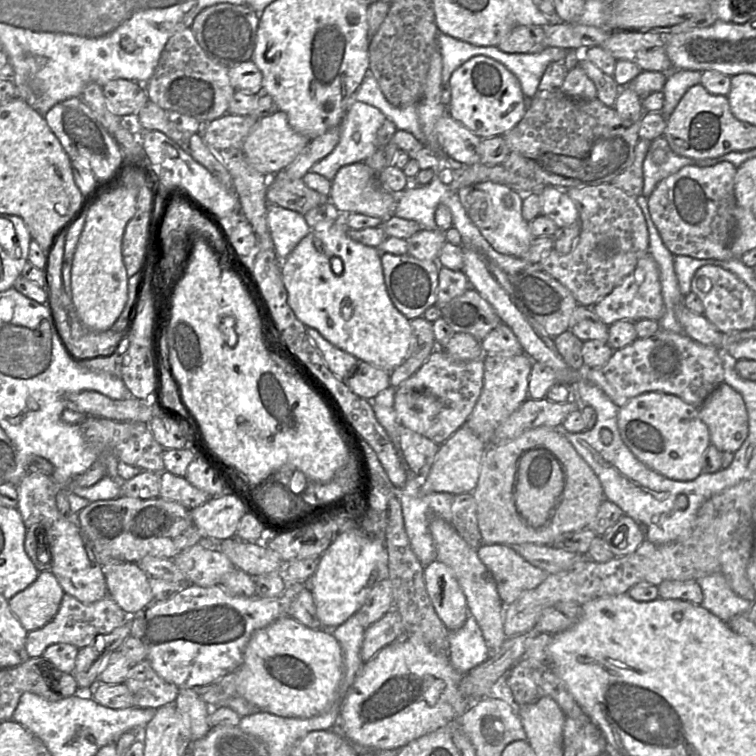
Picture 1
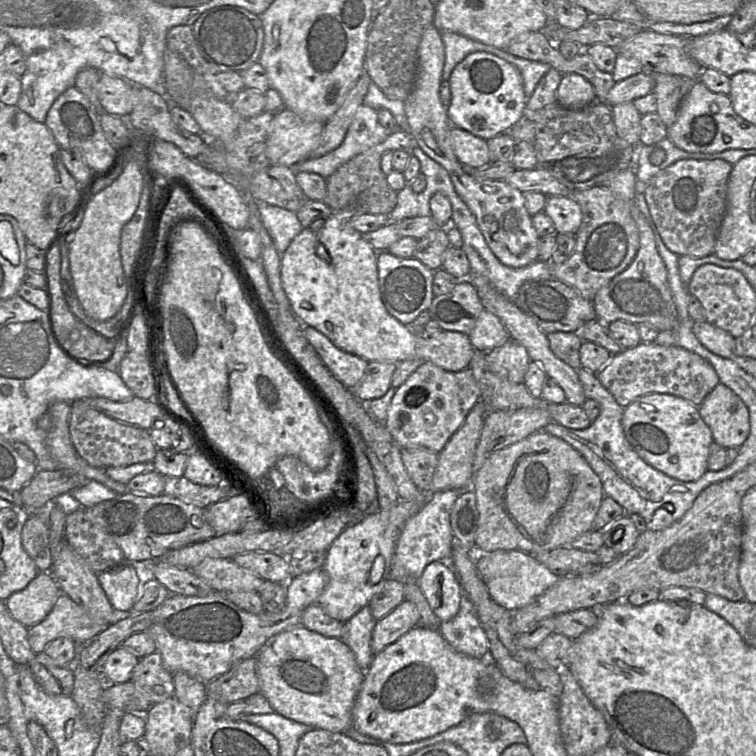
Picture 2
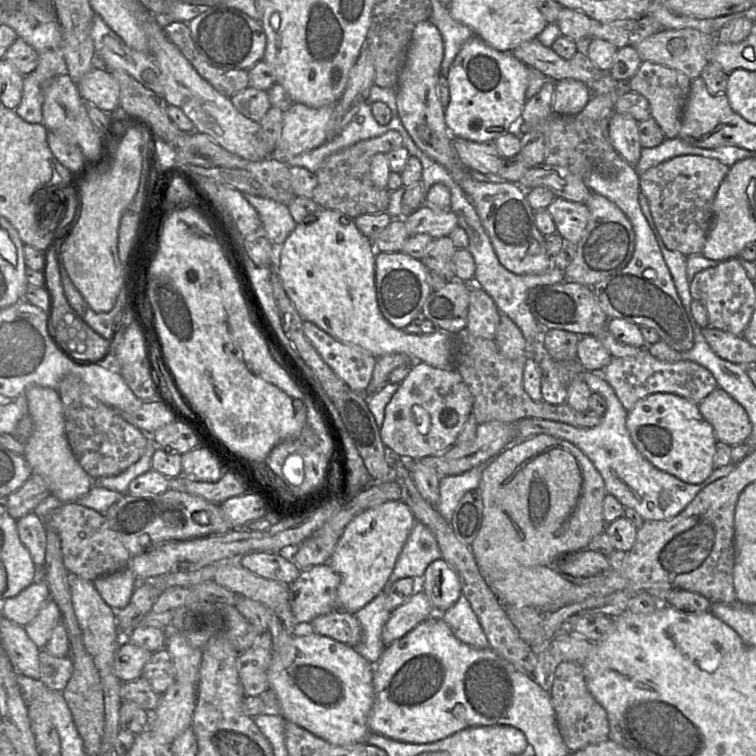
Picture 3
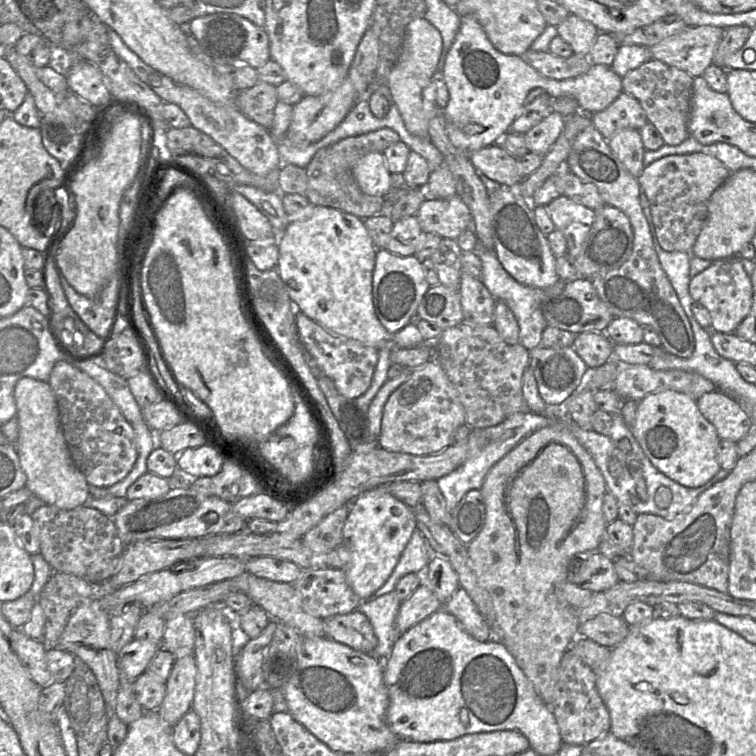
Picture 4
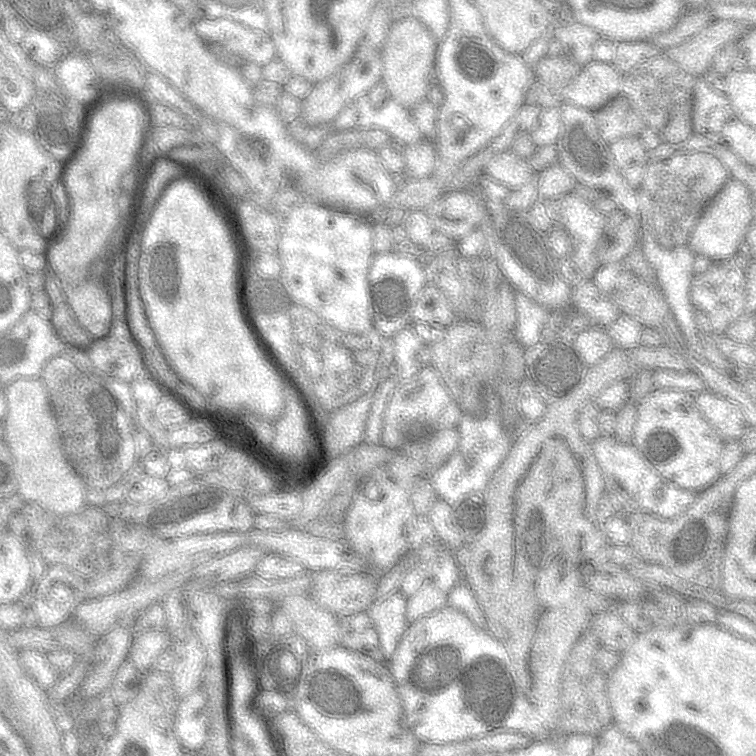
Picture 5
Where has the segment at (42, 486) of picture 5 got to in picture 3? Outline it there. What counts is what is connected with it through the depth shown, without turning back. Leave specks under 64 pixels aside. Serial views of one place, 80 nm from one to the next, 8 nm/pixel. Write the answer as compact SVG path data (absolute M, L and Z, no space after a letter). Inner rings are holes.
M32 385L26 389L27 413L33 420L33 430L24 441L23 457L33 474L40 475L46 482L50 494L63 504L76 502L93 486L90 477L78 462L68 442L65 430L63 404L56 389Z

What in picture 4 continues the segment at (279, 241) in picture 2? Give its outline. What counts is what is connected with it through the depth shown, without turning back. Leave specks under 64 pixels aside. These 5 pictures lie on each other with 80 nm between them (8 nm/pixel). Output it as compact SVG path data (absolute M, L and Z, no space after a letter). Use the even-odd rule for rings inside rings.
M235 185L231 189L243 195L268 218L276 236L284 232L289 221L280 192L267 192L249 185Z

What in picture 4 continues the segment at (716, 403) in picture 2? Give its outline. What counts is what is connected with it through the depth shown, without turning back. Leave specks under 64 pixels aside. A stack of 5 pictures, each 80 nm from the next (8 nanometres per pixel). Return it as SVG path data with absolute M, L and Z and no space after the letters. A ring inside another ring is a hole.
M719 389L703 394L697 404L722 440L739 442L754 428L750 415L739 401Z

